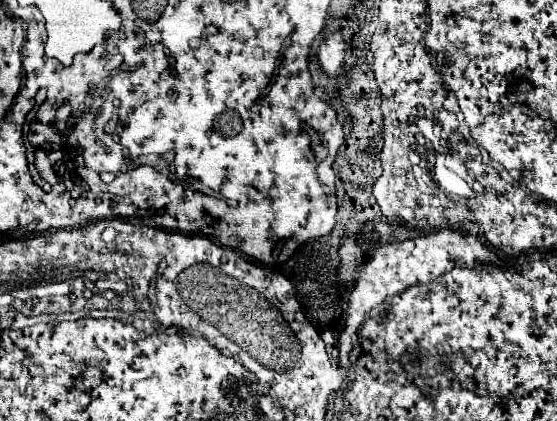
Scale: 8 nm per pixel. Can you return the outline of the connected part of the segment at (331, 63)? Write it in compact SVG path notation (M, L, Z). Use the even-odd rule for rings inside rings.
M341 34L329 36L321 46L319 46L319 66L329 74L329 76L339 76L343 72L343 58L345 58L347 44L343 42Z

